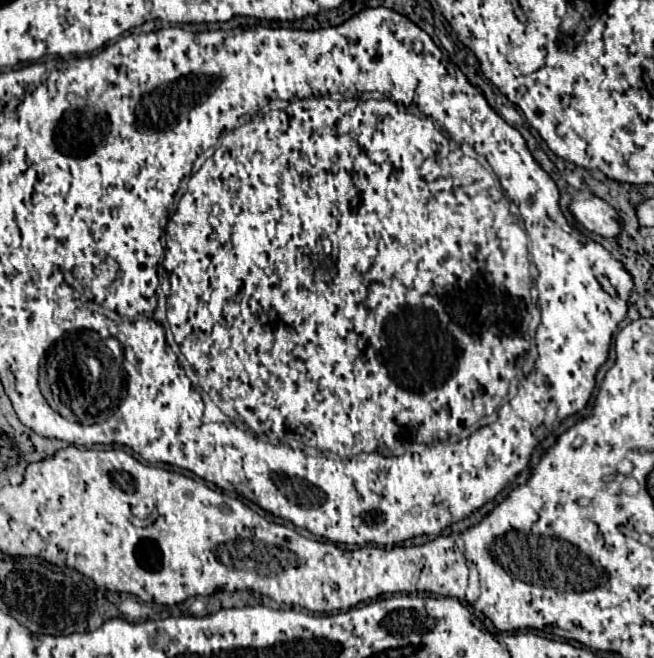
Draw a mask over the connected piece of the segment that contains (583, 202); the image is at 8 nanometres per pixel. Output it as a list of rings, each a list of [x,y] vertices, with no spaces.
[[[577,198],[571,202],[573,216],[591,232],[603,238],[615,238],[621,234],[621,218],[619,214],[601,198]]]

